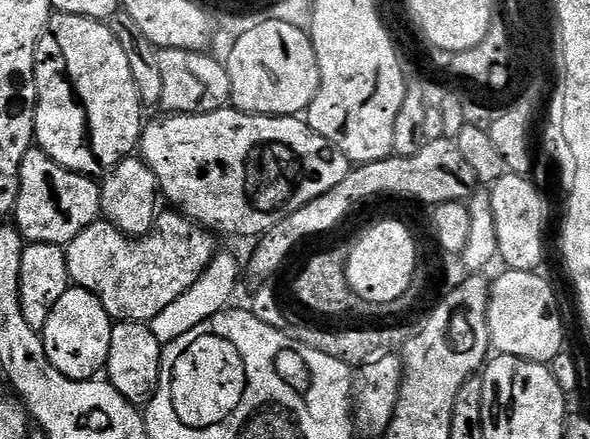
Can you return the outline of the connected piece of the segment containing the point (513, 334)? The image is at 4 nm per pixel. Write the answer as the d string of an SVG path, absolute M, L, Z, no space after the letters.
M506 270L498 279L493 279L488 328L490 345L497 353L548 364L557 354L563 353L562 341L566 338L566 330L562 327L558 298L540 275L532 270Z

